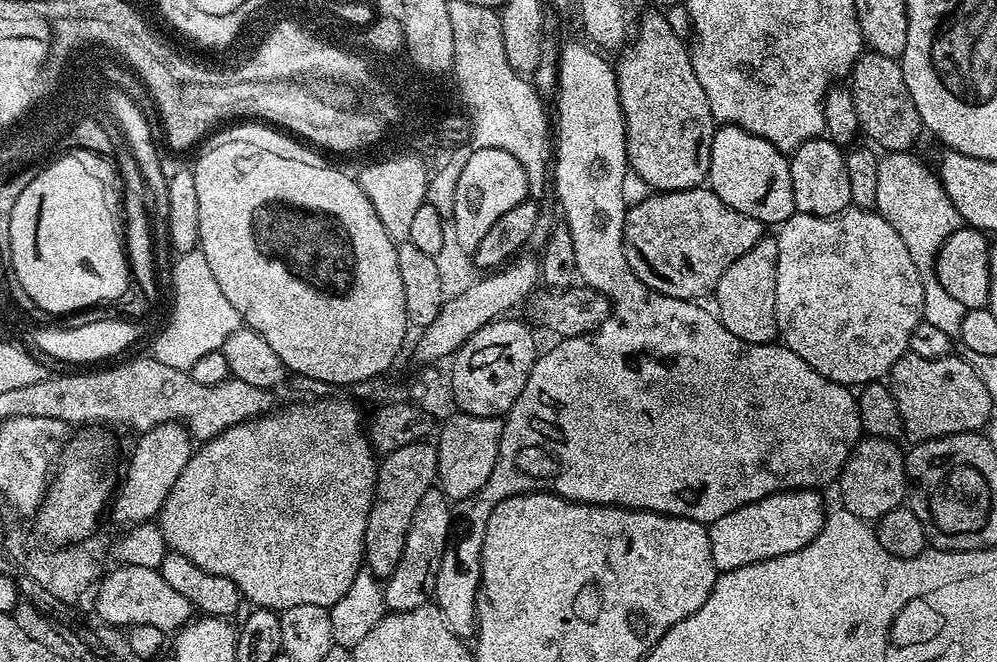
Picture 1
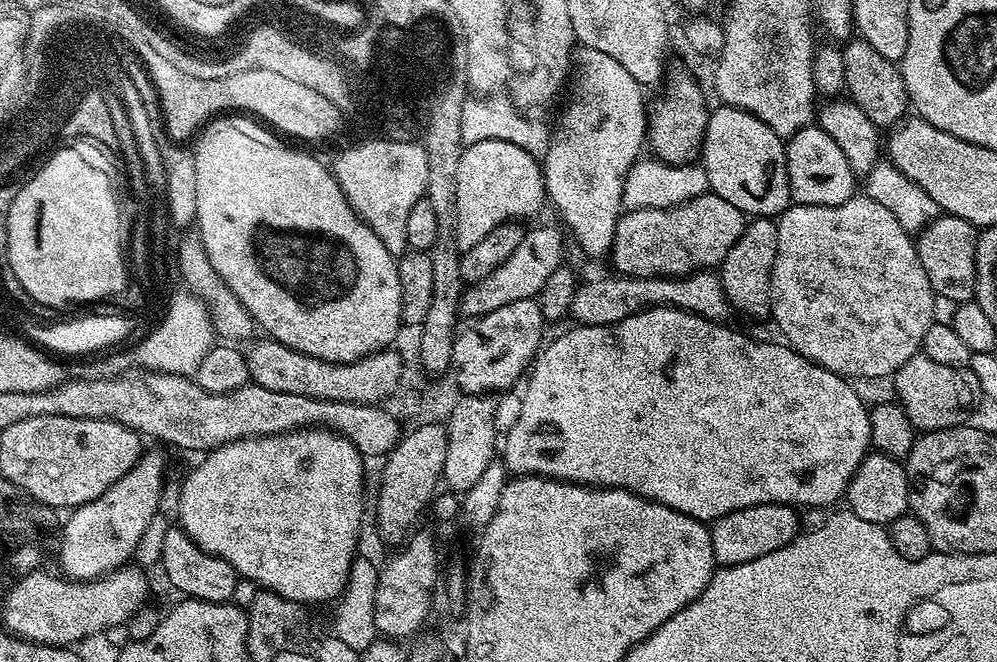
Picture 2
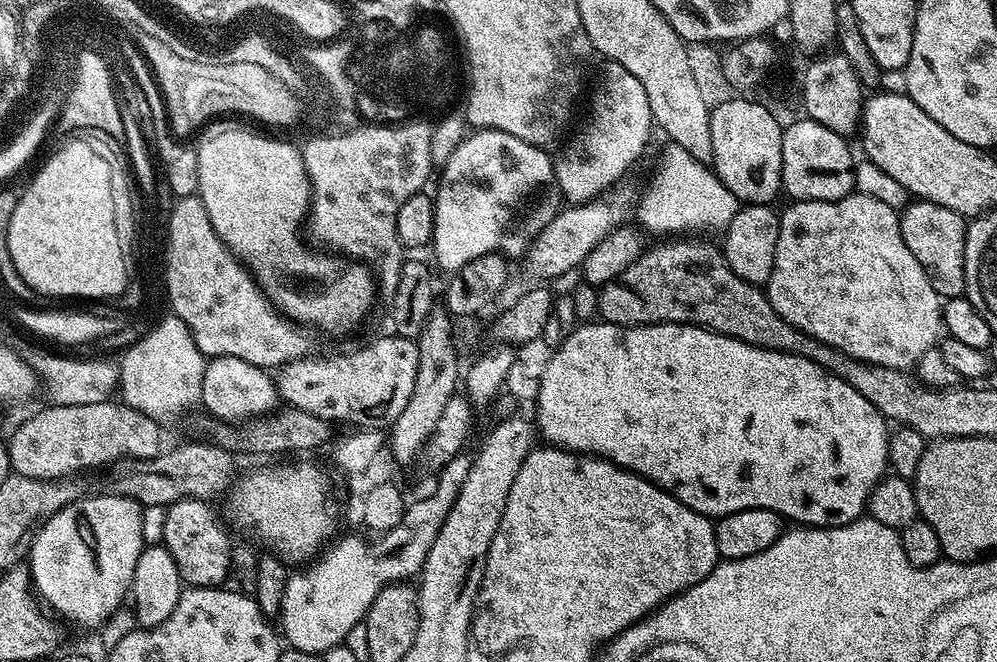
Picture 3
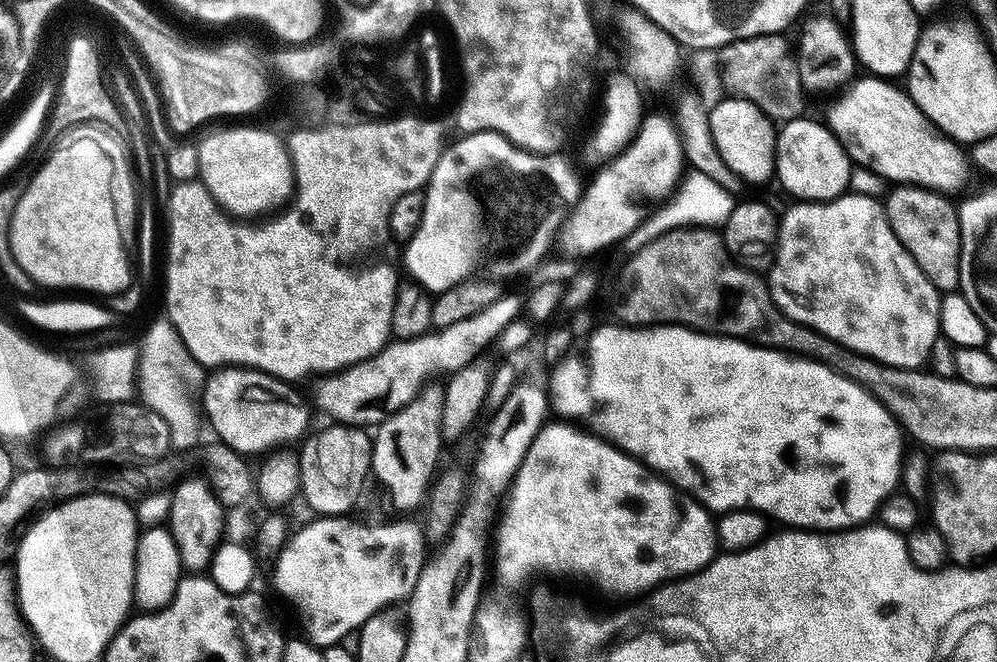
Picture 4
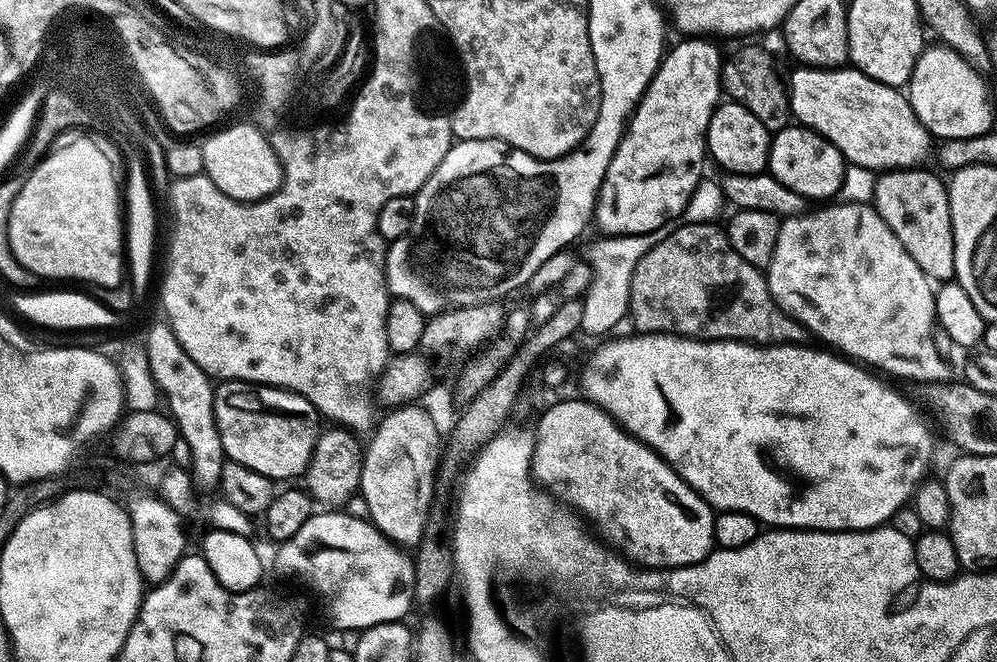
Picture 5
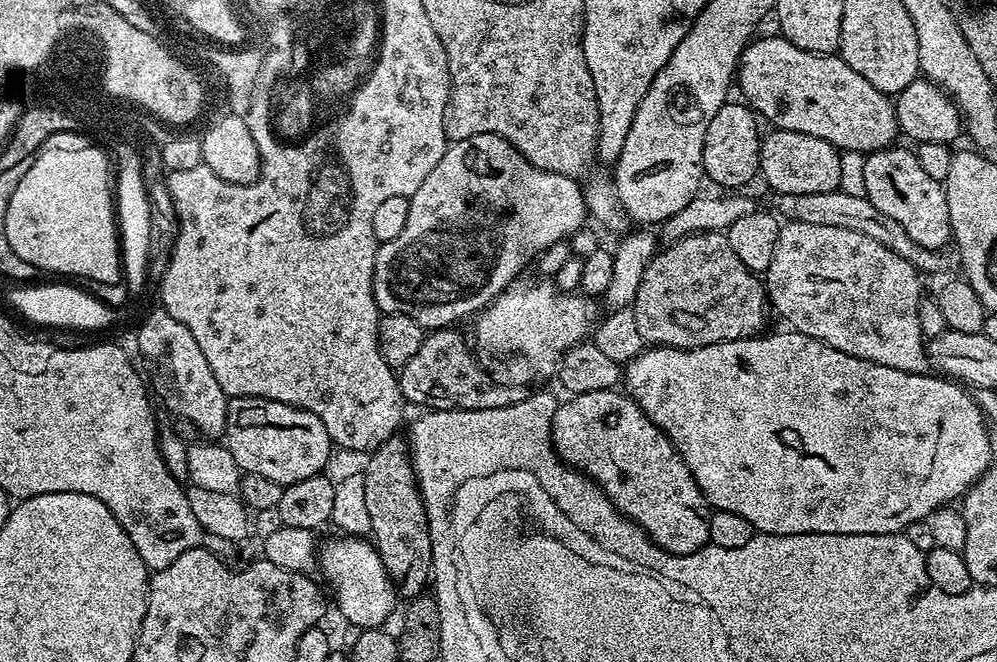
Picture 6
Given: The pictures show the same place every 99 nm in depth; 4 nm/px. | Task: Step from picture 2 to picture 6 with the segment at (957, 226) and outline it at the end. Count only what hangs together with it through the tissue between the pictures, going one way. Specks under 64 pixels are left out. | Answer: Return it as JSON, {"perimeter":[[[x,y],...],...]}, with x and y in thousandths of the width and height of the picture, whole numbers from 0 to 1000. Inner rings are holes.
{"perimeter":[[[892,221],[880,230],[870,231],[869,245],[869,296],[885,323],[897,329],[909,347],[911,358],[921,372],[942,382],[956,367],[953,341],[953,311],[949,311],[949,293],[944,273],[933,269],[919,237],[914,222],[899,224]]]}

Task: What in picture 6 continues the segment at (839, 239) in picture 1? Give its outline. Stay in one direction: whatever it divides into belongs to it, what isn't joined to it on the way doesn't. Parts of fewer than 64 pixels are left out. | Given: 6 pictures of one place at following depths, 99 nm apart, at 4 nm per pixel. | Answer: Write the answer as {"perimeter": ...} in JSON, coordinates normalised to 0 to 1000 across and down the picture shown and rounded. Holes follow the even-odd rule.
{"perimeter":[[[790,335],[783,343],[780,353],[780,372],[776,372],[776,390],[772,390],[772,402],[765,412],[764,421],[770,438],[770,456],[775,473],[778,471],[787,483],[789,494],[796,502],[803,502],[820,517],[828,517],[828,523],[837,523],[837,529],[845,529],[845,535],[853,535],[857,541],[872,544],[885,553],[893,553],[897,559],[910,562],[931,562],[933,545],[929,530],[929,511],[925,505],[925,492],[921,492],[921,462],[925,452],[923,443],[924,412],[909,390],[889,378],[885,366],[877,366],[877,360],[869,360],[869,353],[861,353],[861,347],[845,347],[841,341],[812,341],[812,335]]]}

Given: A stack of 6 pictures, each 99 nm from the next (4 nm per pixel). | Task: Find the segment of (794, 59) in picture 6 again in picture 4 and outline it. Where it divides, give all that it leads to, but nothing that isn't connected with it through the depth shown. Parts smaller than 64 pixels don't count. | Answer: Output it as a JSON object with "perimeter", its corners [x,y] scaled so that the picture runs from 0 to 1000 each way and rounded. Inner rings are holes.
{"perimeter":[[[887,118],[863,119],[856,119],[842,140],[844,145],[831,160],[828,177],[830,193],[851,230],[856,249],[876,254],[888,275],[894,275],[899,281],[924,281],[944,293],[956,293],[955,290],[961,289],[971,272],[973,245],[967,233],[964,233],[966,228],[959,213],[936,190],[933,178],[925,172],[925,166],[915,153],[915,147],[906,131],[898,133],[895,128],[898,125]]]}

